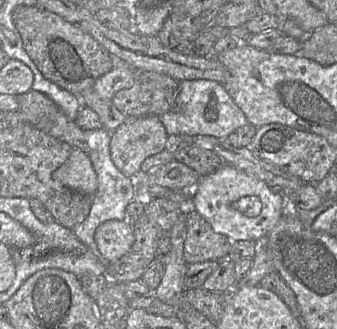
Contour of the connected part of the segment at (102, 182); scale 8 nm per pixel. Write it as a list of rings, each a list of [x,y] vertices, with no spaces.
[[[102,128],[86,130],[84,133],[89,148],[88,156],[97,174],[98,189],[92,196],[92,207],[88,217],[71,231],[97,258],[103,258],[95,242],[95,232],[102,223],[108,220],[125,221],[127,219],[126,208],[136,197],[137,182],[135,178],[122,174],[112,161],[110,152],[112,132]]]

